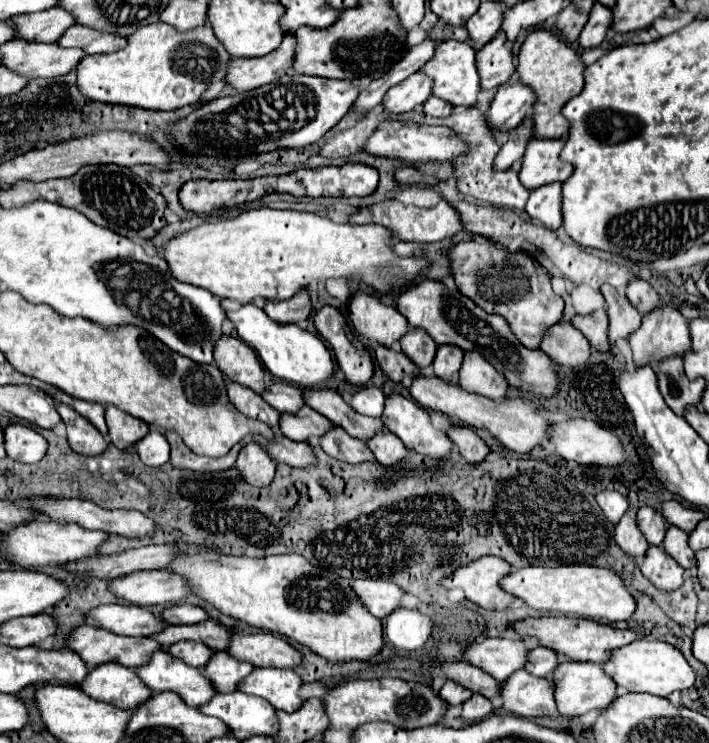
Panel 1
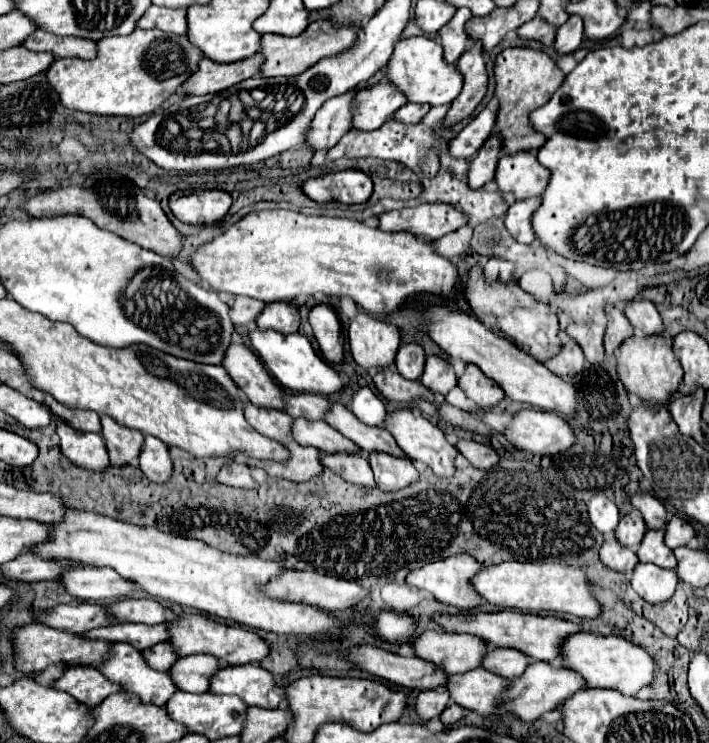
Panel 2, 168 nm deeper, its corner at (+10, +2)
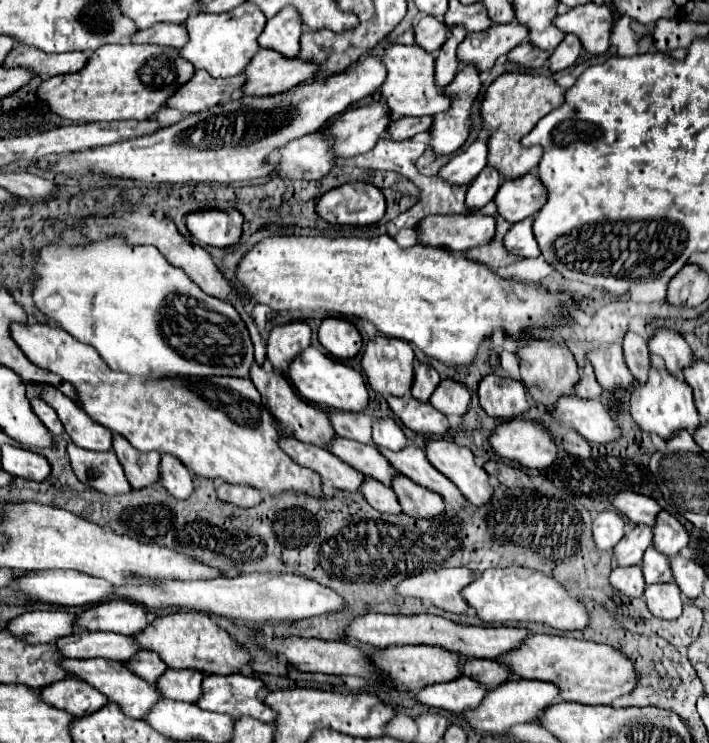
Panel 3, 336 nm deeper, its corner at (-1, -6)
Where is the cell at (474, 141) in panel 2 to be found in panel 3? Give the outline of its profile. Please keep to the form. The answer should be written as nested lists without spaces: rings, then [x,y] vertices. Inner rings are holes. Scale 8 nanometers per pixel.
[[[486,138],[476,140],[464,152],[456,154],[446,166],[442,166],[438,176],[444,182],[456,184],[456,186],[468,186],[486,166],[486,154],[488,154]]]

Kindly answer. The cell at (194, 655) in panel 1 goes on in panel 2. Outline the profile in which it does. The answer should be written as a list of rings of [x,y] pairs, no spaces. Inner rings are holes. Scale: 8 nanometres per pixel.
[[[161,642],[157,646],[151,646],[149,650],[143,650],[143,656],[155,670],[169,670],[179,660],[177,652],[173,650],[173,644],[169,642]]]

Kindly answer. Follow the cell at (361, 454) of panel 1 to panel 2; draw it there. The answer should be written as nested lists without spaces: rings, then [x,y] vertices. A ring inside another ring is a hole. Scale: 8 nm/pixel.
[[[321,452],[321,462],[323,462],[323,466],[341,474],[351,484],[369,486],[369,488],[375,486],[369,460],[363,456],[363,452],[359,452],[359,454],[325,454],[325,452]]]

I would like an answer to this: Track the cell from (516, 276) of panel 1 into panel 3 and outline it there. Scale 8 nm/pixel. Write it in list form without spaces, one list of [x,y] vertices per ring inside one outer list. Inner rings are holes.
[[[524,342],[520,356],[520,380],[524,382],[528,396],[532,402],[540,408],[552,408],[558,398],[574,394],[574,386],[580,378],[578,366],[574,356],[568,352],[568,348],[552,342]]]

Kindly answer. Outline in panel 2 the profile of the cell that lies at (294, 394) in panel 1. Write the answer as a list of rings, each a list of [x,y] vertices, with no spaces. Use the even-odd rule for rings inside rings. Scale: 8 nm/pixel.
[[[285,394],[285,412],[291,414],[291,418],[307,418],[307,420],[323,420],[329,400],[319,394]]]

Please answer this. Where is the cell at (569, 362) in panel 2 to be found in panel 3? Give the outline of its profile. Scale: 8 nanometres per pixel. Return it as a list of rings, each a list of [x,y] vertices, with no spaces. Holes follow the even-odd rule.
[[[590,362],[582,368],[580,382],[576,384],[576,394],[580,398],[584,398],[584,400],[592,400],[592,398],[598,398],[602,394],[602,388],[596,382],[596,376],[594,376],[594,370],[592,370],[592,364]]]

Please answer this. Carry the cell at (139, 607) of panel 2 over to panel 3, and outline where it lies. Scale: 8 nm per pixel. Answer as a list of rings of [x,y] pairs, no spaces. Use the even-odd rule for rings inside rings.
[[[116,598],[82,610],[80,626],[76,630],[116,632],[116,634],[132,636],[144,630],[152,620],[154,620],[154,614],[148,612],[144,606]]]

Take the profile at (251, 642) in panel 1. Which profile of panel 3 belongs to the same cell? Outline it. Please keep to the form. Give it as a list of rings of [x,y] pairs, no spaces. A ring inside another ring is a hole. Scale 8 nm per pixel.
[[[180,610],[174,614],[158,616],[148,630],[132,636],[146,650],[156,652],[168,668],[192,668],[208,674],[234,674],[250,662],[250,654],[240,648],[226,630],[222,630],[208,614],[196,610]]]

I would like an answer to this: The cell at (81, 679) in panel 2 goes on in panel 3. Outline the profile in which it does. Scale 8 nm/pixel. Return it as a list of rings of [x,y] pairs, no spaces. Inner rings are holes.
[[[64,678],[62,682],[54,682],[52,686],[42,688],[38,694],[44,702],[58,710],[66,710],[74,718],[88,716],[108,704],[104,694],[78,678]]]

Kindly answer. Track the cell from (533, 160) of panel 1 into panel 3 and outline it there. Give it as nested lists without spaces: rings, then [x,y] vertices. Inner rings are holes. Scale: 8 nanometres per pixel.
[[[526,174],[518,180],[504,180],[496,198],[498,216],[516,224],[528,216],[534,216],[546,202],[546,190],[536,174]]]

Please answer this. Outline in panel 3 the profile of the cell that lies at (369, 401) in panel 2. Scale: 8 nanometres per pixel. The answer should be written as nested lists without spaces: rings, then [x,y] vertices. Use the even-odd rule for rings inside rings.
[[[382,418],[382,420],[374,422],[372,440],[374,440],[376,446],[388,448],[388,450],[394,450],[394,452],[402,450],[406,446],[406,436],[392,418]]]

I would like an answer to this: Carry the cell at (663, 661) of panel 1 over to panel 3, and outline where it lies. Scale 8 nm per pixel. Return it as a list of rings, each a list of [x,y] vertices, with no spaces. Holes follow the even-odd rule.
[[[534,634],[508,654],[500,654],[496,662],[508,662],[508,666],[512,666],[512,674],[518,678],[556,684],[560,698],[566,702],[610,704],[612,700],[628,694],[628,690],[632,692],[636,686],[634,664],[624,654],[620,654],[620,650],[614,650],[606,644],[566,636]]]

